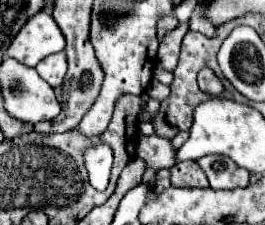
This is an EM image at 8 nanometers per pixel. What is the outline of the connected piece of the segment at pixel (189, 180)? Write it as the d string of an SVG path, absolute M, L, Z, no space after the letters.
M195 160L179 162L171 168L171 184L179 188L207 188L207 176Z

